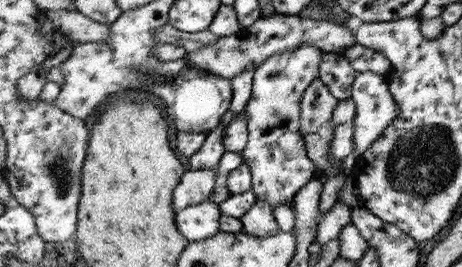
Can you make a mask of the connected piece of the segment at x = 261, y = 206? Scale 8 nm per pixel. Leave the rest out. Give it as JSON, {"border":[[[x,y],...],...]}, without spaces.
{"border":[[[257,200],[256,205],[244,217],[241,217],[242,231],[249,235],[271,237],[281,232],[280,225],[276,222],[275,211],[269,203]]]}

